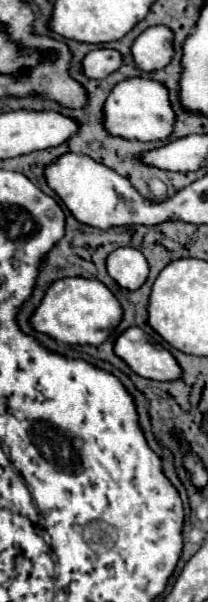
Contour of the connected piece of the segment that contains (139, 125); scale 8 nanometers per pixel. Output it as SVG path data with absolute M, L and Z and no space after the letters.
M130 77L120 81L104 105L106 115L106 129L112 135L136 141L162 141L172 135L174 127L174 109L170 105L168 89L154 79L144 77Z

